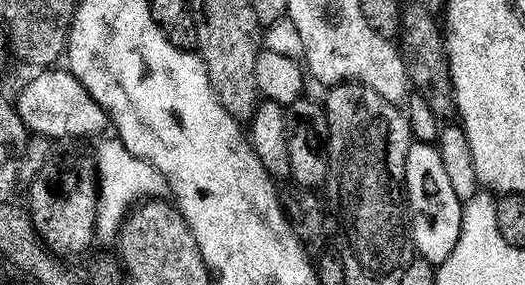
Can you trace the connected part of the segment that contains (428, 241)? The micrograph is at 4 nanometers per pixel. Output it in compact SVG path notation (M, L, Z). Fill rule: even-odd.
M415 142L406 154L404 172L406 171L406 187L410 190L410 203L408 199L408 235L418 246L418 251L431 265L443 263L452 253L458 240L460 225L462 224L462 203L454 196L454 187L450 184L450 175L438 156L437 146L429 142ZM434 183L434 199L431 203L422 200L422 194Z

